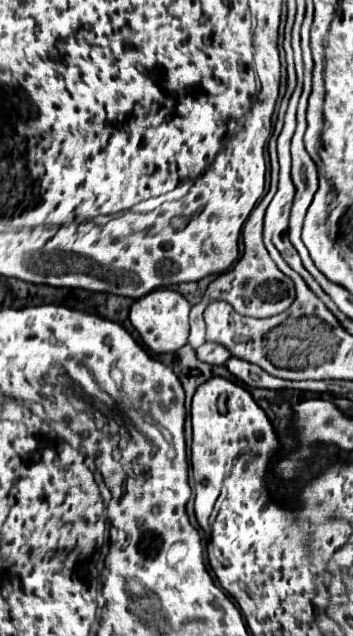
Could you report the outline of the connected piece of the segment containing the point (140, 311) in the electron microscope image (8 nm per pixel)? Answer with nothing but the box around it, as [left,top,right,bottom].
[131,288,191,354]

